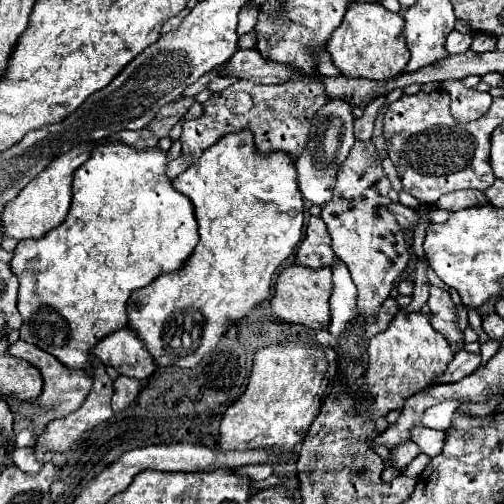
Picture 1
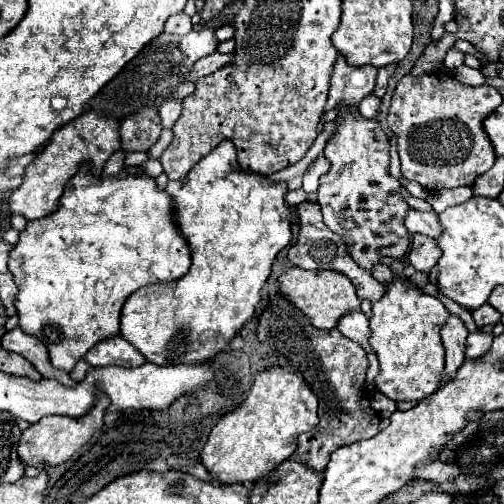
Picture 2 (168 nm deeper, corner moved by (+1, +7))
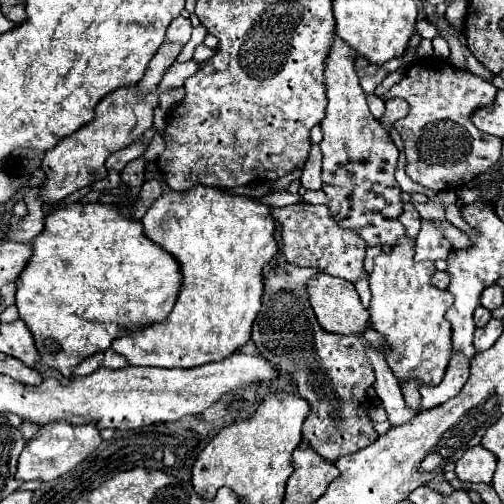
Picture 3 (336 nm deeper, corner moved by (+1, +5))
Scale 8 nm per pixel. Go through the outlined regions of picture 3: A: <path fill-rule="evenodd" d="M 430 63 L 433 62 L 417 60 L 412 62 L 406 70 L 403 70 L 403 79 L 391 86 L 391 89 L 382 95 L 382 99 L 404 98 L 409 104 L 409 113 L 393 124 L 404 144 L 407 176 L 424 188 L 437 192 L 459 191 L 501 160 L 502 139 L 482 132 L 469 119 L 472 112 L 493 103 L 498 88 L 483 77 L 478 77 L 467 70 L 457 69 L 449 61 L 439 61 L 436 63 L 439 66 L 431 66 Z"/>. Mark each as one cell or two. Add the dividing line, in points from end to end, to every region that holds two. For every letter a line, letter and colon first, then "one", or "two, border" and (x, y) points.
A: one

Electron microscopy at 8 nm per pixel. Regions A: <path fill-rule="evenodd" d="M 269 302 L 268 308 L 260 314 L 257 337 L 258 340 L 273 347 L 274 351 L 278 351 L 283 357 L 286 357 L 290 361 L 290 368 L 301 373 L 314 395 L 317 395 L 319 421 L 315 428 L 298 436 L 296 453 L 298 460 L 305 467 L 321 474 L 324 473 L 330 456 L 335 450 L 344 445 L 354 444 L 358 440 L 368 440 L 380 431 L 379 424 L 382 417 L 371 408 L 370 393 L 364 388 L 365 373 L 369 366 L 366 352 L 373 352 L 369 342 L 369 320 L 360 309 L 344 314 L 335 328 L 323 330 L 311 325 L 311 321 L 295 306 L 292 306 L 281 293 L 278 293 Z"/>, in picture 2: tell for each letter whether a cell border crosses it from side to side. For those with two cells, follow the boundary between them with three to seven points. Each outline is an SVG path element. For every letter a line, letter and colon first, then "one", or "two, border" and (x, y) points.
A: two, border (336, 326), (344, 335), (356, 341), (366, 351)

